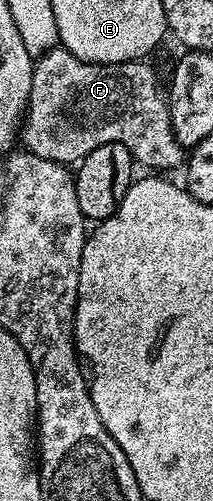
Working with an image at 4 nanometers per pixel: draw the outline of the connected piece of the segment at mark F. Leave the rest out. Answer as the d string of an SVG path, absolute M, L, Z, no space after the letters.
M56 48L47 51L34 63L31 99L21 123L21 142L30 153L39 158L64 164L82 162L93 148L101 144L119 142L129 148L132 159L143 166L152 166L152 171L167 172L174 166L182 167L185 162L185 148L175 138L171 123L171 108L168 95L159 87L159 78L146 61L118 62L117 64L93 64L77 60L67 50Z

